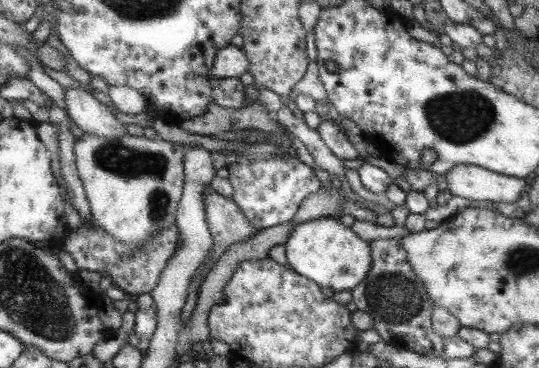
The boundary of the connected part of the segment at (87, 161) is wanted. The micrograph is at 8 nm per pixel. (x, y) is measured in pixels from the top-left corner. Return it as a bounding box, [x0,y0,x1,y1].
[73,132,197,251]

